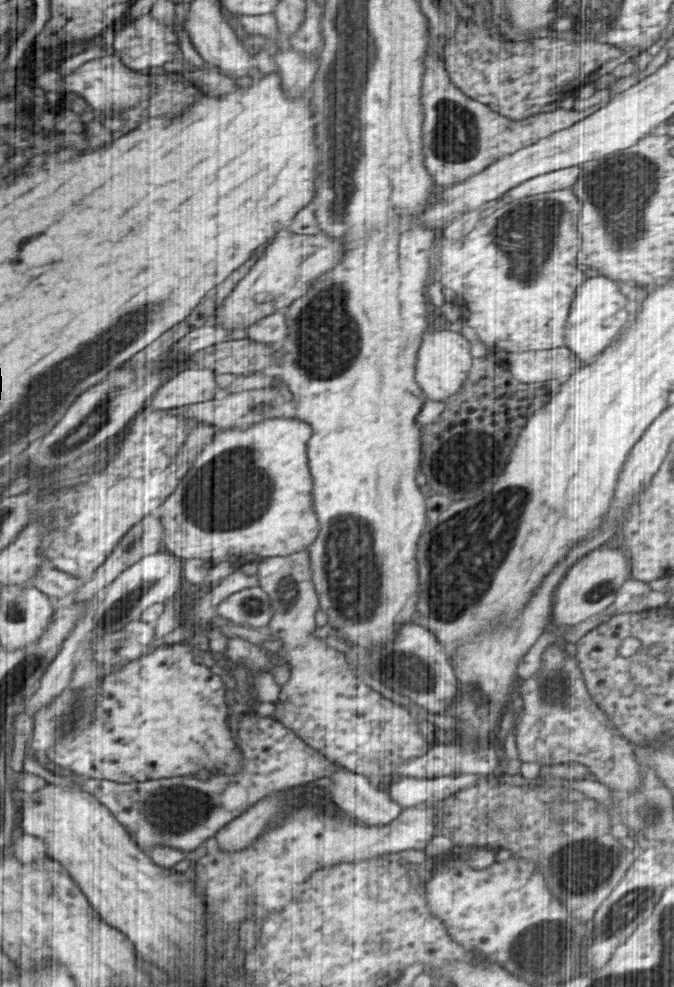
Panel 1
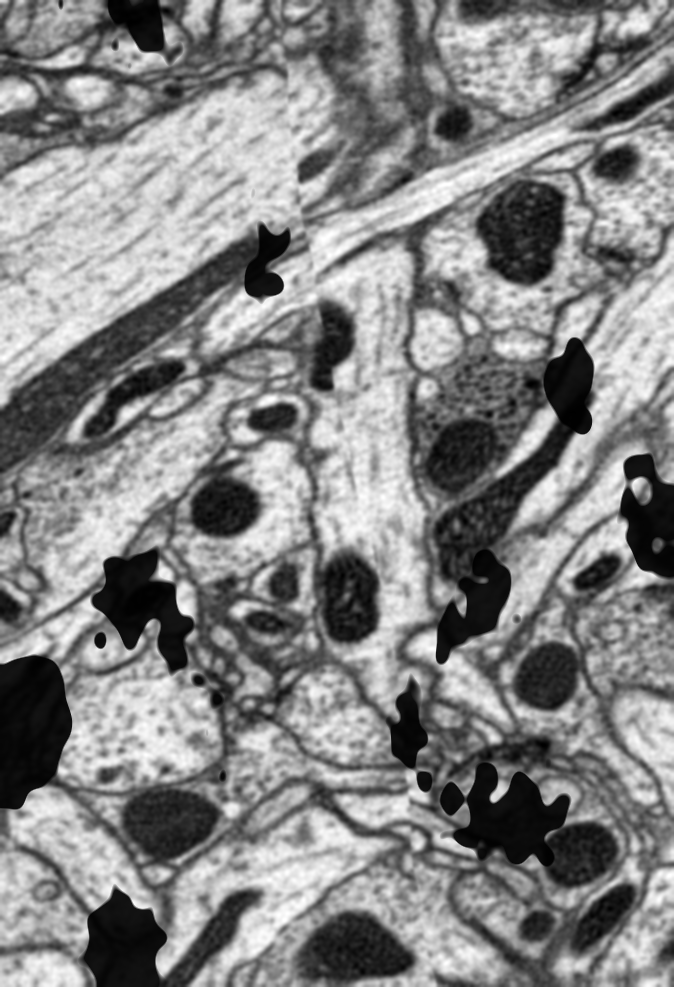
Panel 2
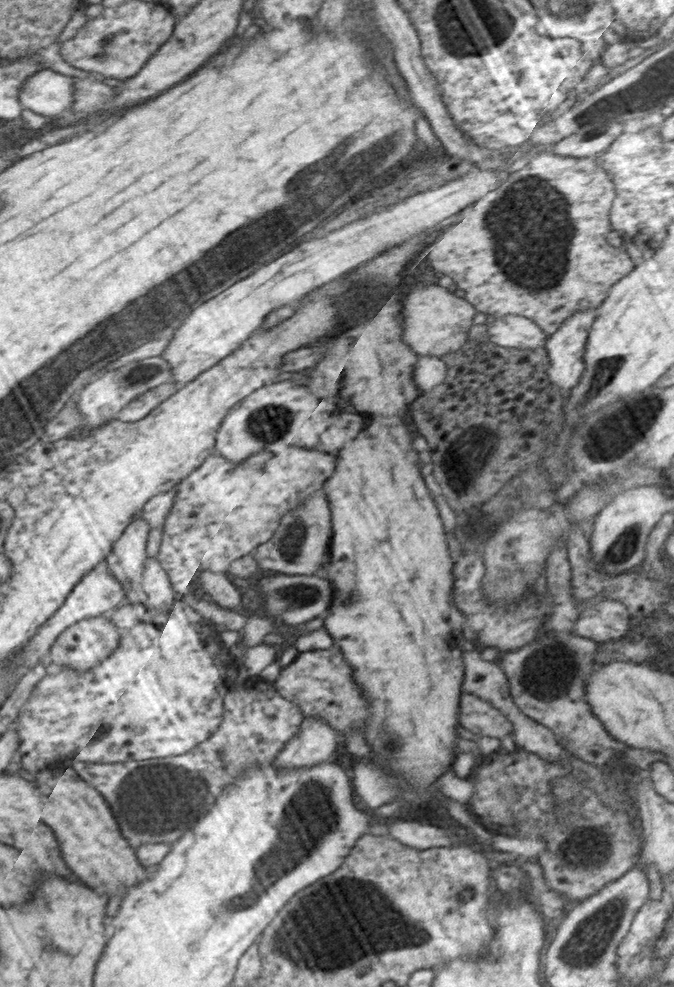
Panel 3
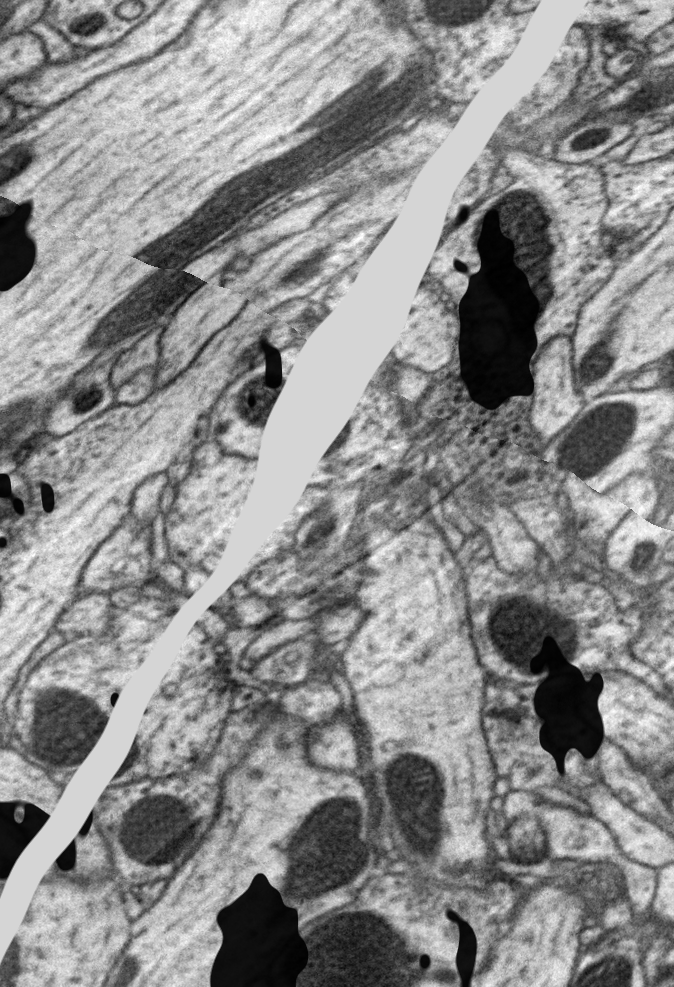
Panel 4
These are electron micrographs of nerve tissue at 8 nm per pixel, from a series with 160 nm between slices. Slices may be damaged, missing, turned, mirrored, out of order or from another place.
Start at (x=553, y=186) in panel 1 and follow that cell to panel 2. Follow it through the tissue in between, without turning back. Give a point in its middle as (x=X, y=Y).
(x=569, y=159)

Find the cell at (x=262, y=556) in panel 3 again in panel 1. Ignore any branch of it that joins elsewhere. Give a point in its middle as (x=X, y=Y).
(x=333, y=712)

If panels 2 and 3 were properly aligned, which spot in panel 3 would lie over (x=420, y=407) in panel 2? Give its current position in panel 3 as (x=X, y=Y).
(x=433, y=403)

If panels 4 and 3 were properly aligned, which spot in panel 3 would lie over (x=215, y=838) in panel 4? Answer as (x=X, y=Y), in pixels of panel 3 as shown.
(x=201, y=810)

